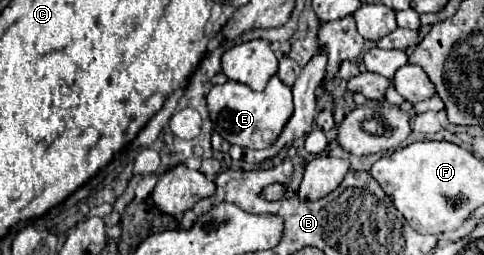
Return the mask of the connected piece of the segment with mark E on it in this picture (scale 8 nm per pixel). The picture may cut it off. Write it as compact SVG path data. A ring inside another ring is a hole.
M272 76L268 86L262 92L252 90L242 82L228 80L226 84L218 84L208 94L208 110L214 130L228 140L230 144L238 144L244 148L268 148L280 136L288 118L292 116L292 90L284 86L278 76Z

